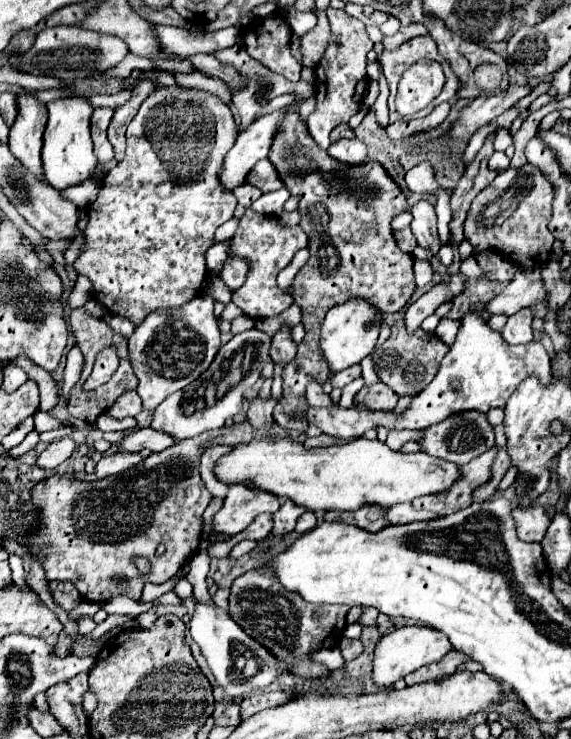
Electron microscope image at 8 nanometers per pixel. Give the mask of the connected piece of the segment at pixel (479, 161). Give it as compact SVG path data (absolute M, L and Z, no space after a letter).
M494 133L486 139L486 143L478 151L478 155L466 165L462 179L452 189L452 197L450 197L452 221L450 221L450 241L448 241L448 245L452 245L452 247L456 247L464 241L462 223L466 219L466 213L468 213L472 199L496 177L496 171L488 169L488 157L494 153L492 139L494 139Z

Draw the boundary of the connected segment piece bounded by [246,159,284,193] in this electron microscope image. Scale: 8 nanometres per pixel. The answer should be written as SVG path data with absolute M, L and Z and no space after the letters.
M264 159L264 161L256 163L256 167L252 167L252 171L246 177L246 183L252 183L254 187L258 187L264 193L284 187L284 183L276 175L276 169L272 167L272 163L268 163L268 159Z

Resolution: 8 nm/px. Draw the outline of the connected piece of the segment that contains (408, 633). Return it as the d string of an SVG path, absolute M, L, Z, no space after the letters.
M398 627L398 629L390 631L388 635L384 635L374 649L372 681L378 689L390 689L398 679L404 679L408 673L412 673L412 671L416 671L416 669L420 669L432 661L438 661L450 649L452 647L450 647L448 639L444 639L444 635L440 635L440 631L436 631L436 629Z

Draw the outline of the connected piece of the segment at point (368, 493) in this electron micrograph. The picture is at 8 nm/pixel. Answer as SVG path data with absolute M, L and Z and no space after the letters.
M264 437L264 439L252 439L250 443L240 443L230 449L228 455L220 457L214 465L214 475L218 481L236 485L242 483L250 489L272 493L280 499L290 499L296 505L308 509L308 511L356 511L356 507L376 503L384 509L396 505L396 503L410 503L416 497L435 494L436 491L444 491L458 479L458 467L454 463L448 463L444 459L430 457L426 453L400 453L392 451L386 443L368 441L368 439L356 439L344 445L332 445L332 447L314 447L306 449L302 443L294 439L282 439L282 437Z

